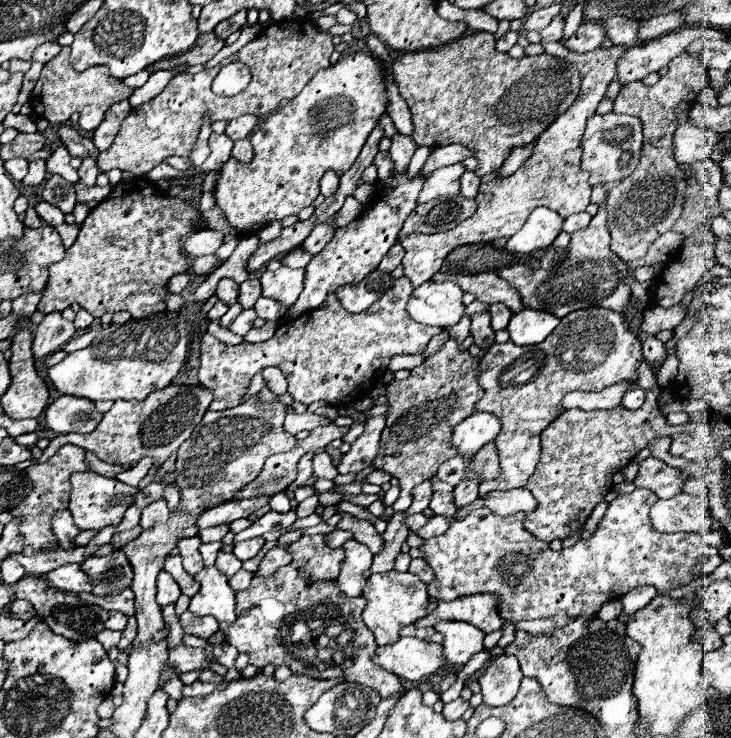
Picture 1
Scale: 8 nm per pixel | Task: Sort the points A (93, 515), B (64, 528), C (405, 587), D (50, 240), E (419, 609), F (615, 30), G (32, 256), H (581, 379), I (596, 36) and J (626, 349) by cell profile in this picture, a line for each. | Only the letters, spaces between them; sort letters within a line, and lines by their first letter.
A
B
C E
D G
F
H J
I

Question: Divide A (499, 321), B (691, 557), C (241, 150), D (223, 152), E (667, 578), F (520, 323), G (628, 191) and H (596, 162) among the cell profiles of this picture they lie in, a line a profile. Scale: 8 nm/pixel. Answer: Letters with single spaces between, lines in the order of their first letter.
A
B E
C
D
F
G
H

